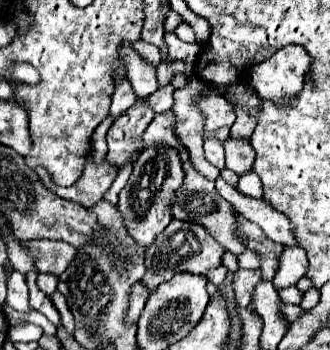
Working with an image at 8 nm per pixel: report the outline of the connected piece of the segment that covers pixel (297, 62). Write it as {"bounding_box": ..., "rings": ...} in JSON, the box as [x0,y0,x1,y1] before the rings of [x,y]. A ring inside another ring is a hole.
{"bounding_box":[248,46,312,106],"rings":[[[284,46],[280,48],[272,58],[268,58],[266,62],[262,64],[256,64],[248,70],[248,82],[250,86],[258,92],[258,96],[262,100],[268,100],[268,102],[274,102],[274,104],[284,104],[288,106],[300,92],[302,92],[302,86],[304,86],[304,74],[310,66],[310,60],[312,56],[302,48],[302,46]]]}

